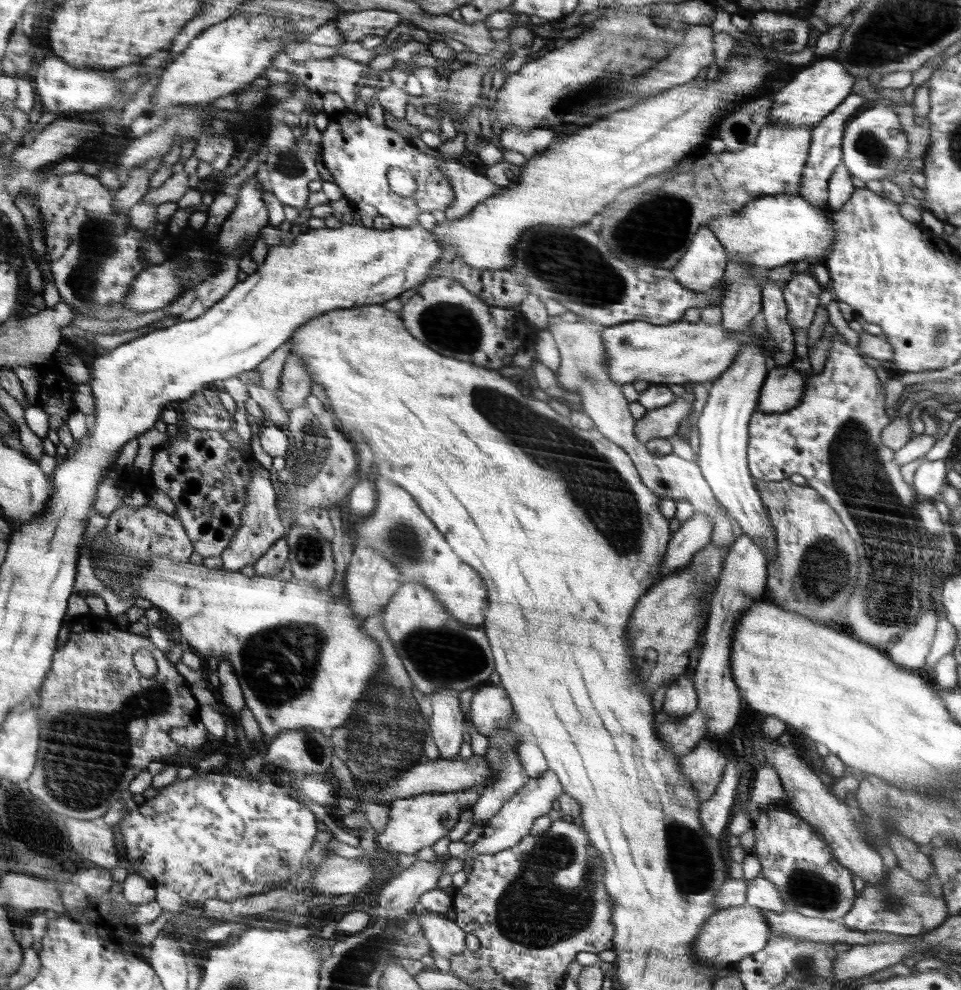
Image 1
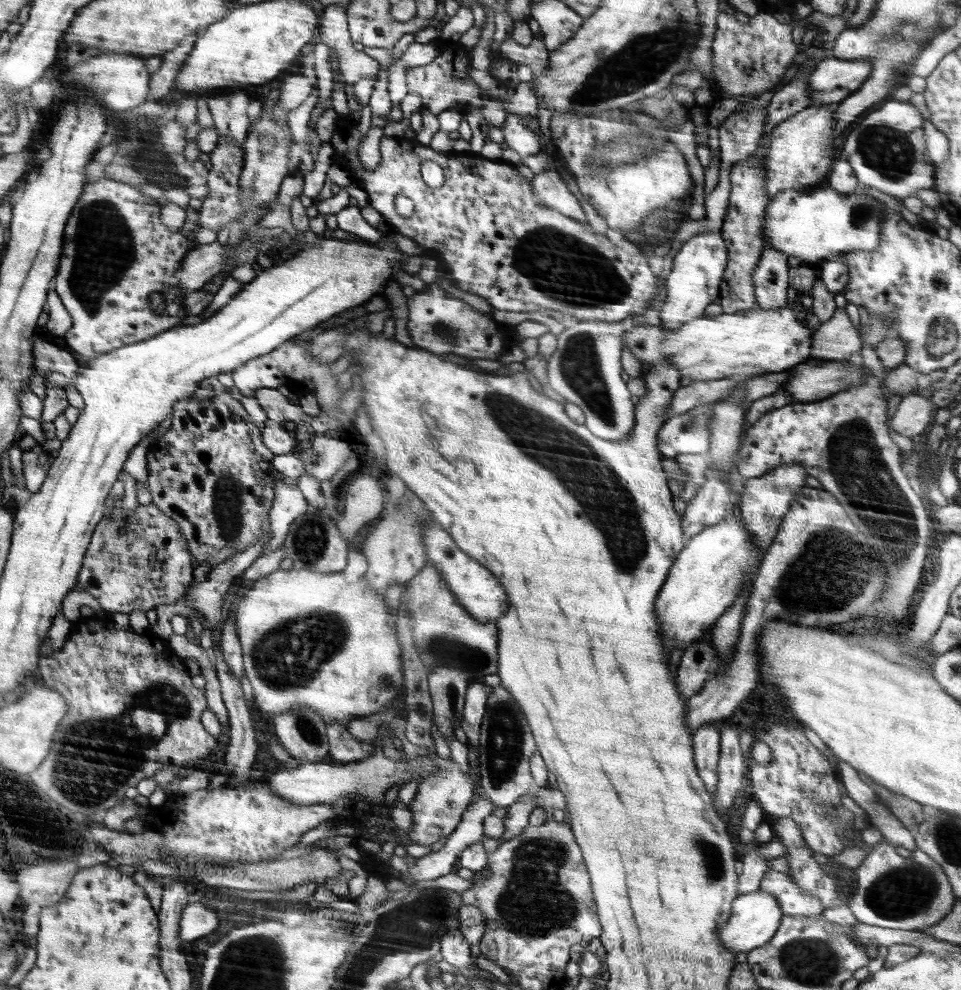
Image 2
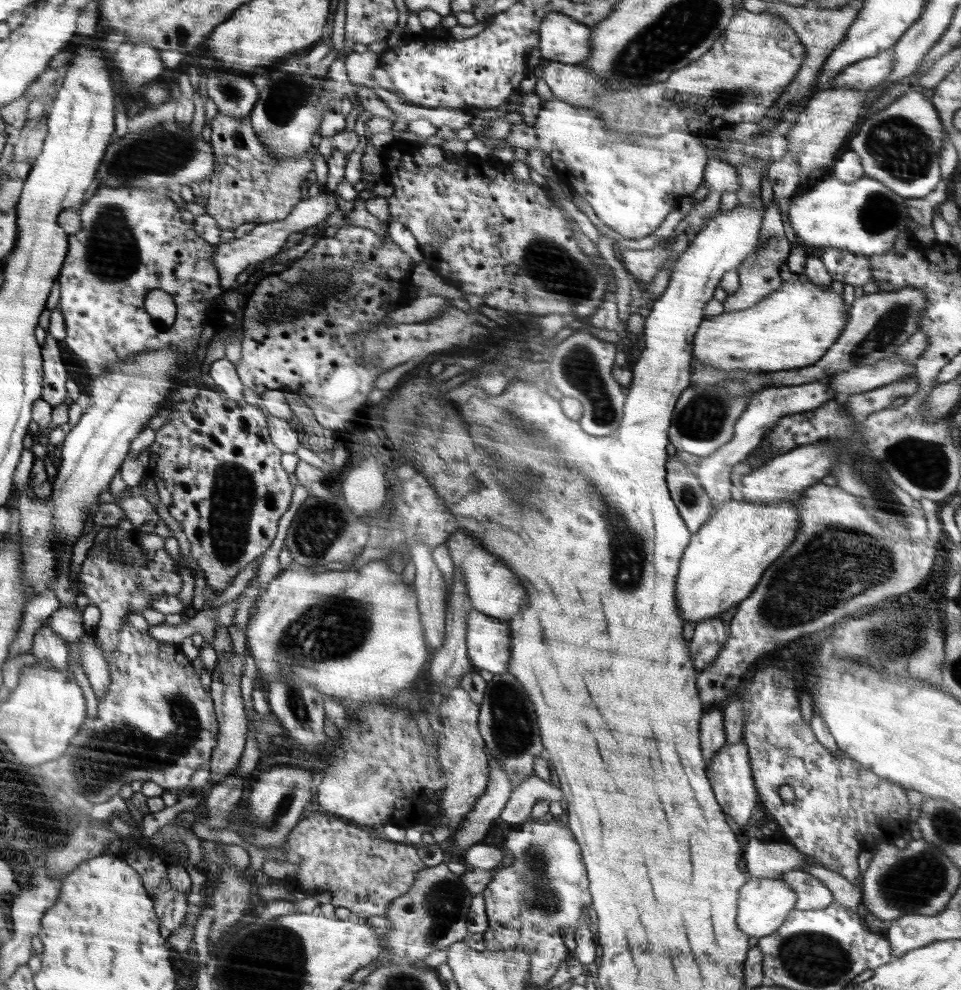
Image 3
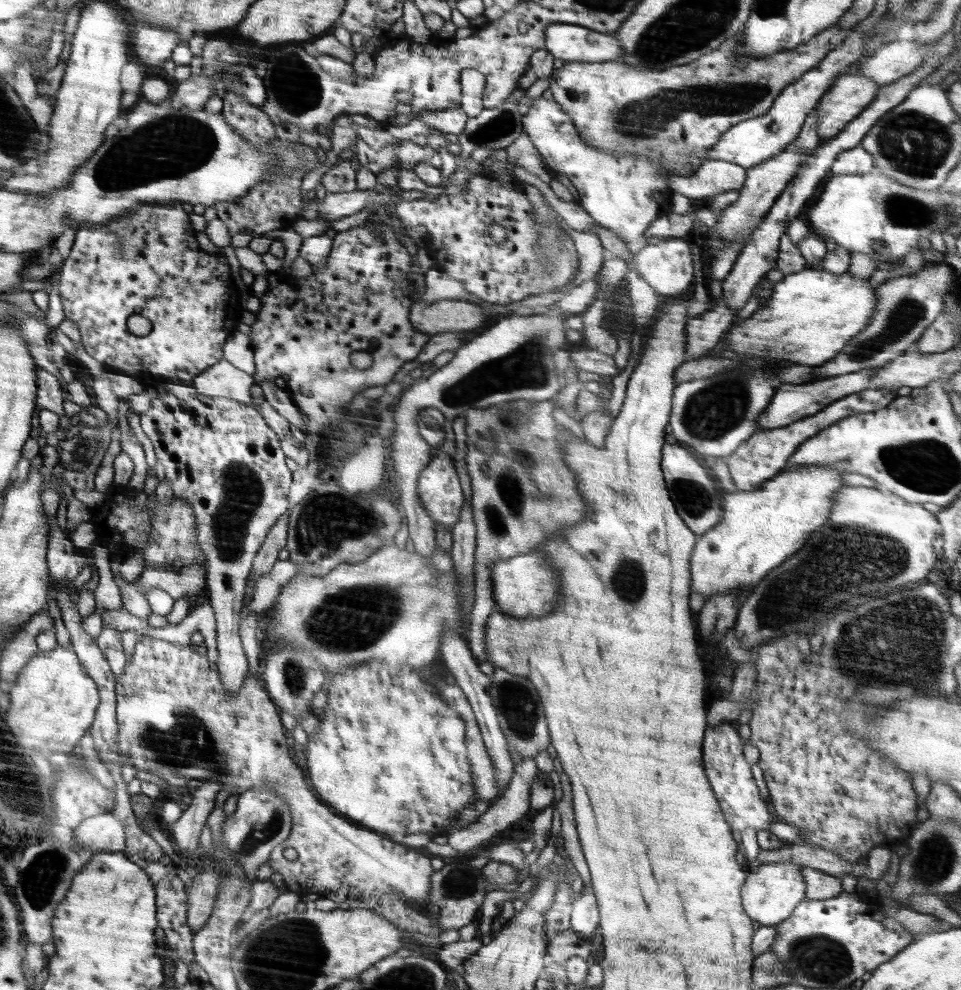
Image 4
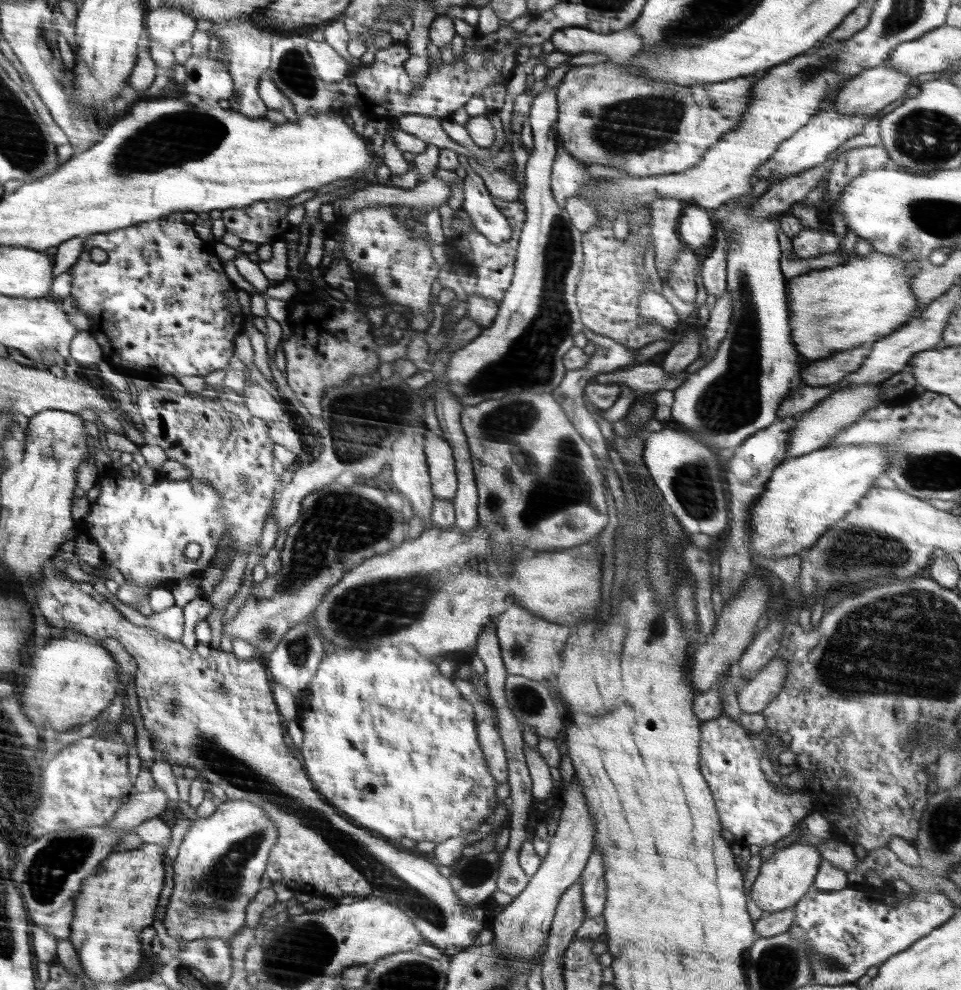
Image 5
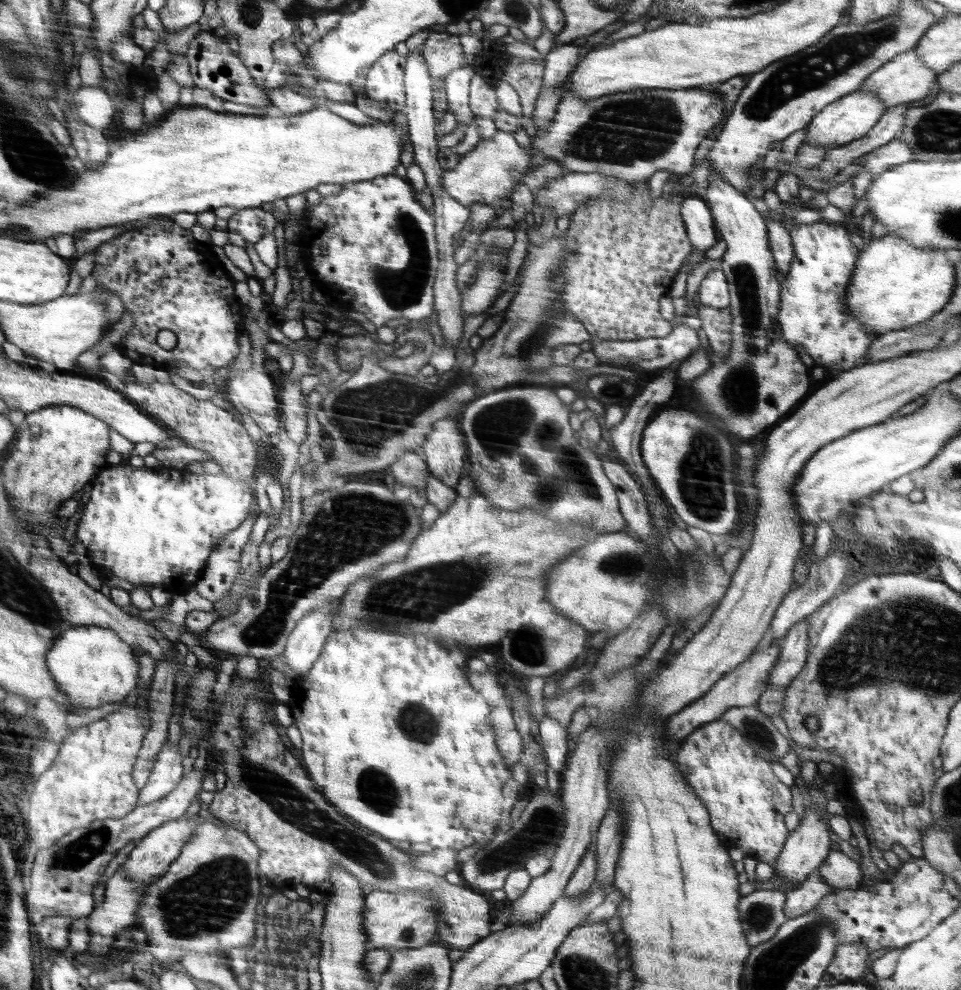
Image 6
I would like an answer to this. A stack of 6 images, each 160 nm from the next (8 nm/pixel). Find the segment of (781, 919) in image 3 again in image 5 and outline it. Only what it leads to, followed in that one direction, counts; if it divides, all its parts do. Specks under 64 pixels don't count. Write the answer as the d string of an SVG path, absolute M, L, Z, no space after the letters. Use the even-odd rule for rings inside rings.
M792 843L761 863L759 875L751 886L750 898L766 913L776 913L794 907L813 885L818 865L823 858L816 845Z

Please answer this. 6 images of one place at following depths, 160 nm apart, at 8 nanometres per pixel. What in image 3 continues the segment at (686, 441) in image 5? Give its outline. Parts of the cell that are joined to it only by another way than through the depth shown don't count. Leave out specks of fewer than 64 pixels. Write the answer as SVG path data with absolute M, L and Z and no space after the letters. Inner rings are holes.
M678 457L668 458L667 484L671 488L672 499L687 526L698 532L714 514L714 504L696 472L690 471Z

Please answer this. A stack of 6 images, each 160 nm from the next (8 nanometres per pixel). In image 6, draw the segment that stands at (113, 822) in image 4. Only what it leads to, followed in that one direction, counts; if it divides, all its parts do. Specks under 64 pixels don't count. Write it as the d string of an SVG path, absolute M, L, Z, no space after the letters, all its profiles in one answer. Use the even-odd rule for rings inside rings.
M167 735L167 740L160 749L158 761L152 769L150 780L140 790L138 796L140 806L162 798L176 788L184 776L182 760L178 752L178 741L177 744L170 745Z

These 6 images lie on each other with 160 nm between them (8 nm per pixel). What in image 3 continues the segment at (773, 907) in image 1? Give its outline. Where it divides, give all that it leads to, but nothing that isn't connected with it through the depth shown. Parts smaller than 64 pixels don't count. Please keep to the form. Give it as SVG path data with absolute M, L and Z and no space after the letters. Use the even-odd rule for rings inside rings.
M794 869L782 873L780 877L796 893L795 910L817 910L835 903L828 887L810 873Z

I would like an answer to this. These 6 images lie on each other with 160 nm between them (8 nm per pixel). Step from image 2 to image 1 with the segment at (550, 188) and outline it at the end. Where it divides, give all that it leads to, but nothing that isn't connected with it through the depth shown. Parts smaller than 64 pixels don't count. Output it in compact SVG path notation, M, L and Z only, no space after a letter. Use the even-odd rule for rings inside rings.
M442 158L438 166L455 192L454 202L445 210L446 221L462 218L471 208L503 189L503 185L490 182L482 171L469 169L455 159Z

